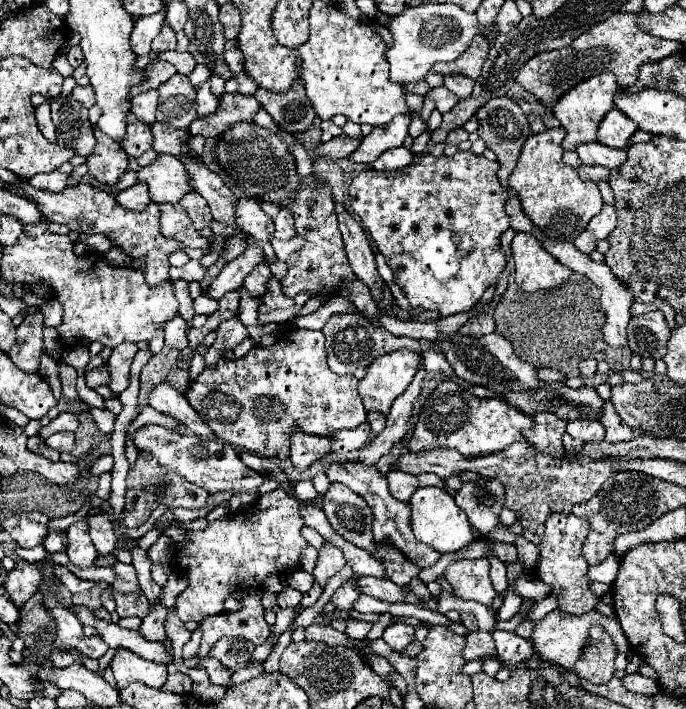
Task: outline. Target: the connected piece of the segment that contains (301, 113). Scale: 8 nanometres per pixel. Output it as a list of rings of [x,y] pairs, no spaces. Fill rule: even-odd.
[[[298,83],[296,89],[290,89],[286,93],[272,93],[266,89],[258,89],[254,97],[274,117],[280,129],[294,135],[312,127],[316,113],[304,93],[302,83]]]

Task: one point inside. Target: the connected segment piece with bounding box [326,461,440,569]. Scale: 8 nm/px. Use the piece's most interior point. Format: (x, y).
(391, 524)

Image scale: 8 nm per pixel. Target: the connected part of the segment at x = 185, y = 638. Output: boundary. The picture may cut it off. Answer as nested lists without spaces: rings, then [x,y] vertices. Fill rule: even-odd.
[[[170,613],[170,615],[168,615],[166,631],[168,631],[168,639],[170,639],[170,643],[172,643],[174,665],[178,667],[178,671],[186,673],[188,667],[184,667],[184,663],[182,663],[182,647],[190,641],[190,631],[184,627],[184,623],[178,619],[176,613]]]

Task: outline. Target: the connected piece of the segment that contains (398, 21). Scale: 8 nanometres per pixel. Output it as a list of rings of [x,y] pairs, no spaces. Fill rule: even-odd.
[[[452,3],[406,7],[400,15],[390,17],[388,31],[392,33],[392,39],[394,39],[384,53],[386,61],[390,63],[390,81],[398,85],[418,83],[426,79],[426,73],[434,63],[454,61],[460,53],[466,51],[468,43],[476,35],[476,15],[462,11]],[[436,19],[452,19],[452,23],[456,23],[456,35],[452,35],[452,39],[448,39],[444,47],[436,47]]]

